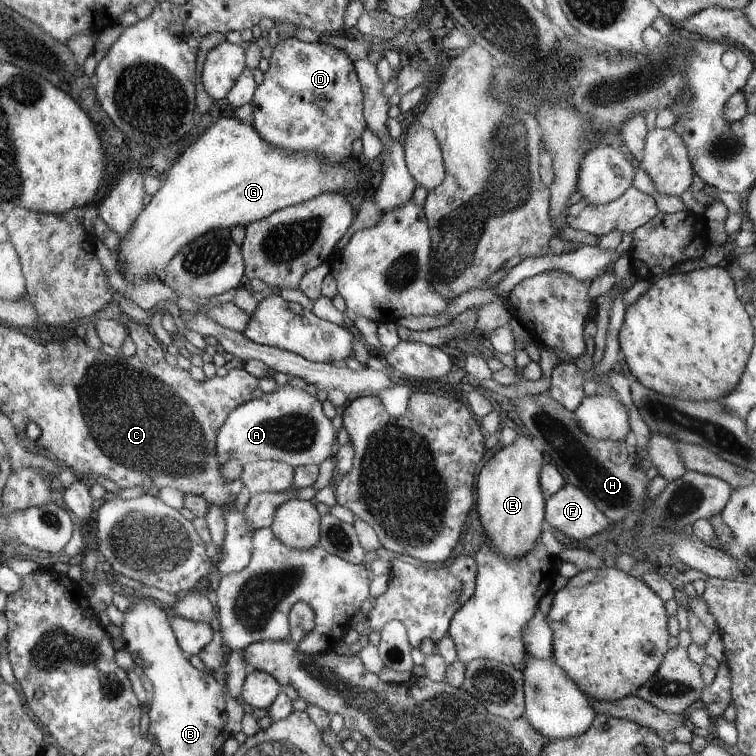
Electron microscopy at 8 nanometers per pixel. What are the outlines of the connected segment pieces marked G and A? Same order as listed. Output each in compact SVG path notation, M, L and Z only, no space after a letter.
M220 117L194 144L182 152L178 162L170 168L166 180L162 182L156 194L152 195L150 203L136 216L126 236L120 239L118 248L113 251L114 258L128 282L140 284L144 280L150 281L157 273L164 272L168 262L180 252L180 248L211 230L245 227L283 208L312 200L320 194L348 196L348 192L358 190L358 170L360 184L364 184L366 192L372 186L372 174L368 170L362 172L362 166L358 166L356 158L346 160L342 164L334 164L332 160L320 158L314 152L288 154L260 136L259 130L253 124L244 124L236 117Z
M289 383L278 386L270 394L241 404L228 416L216 440L216 454L220 464L229 459L245 463L260 460L276 460L292 465L292 468L319 465L332 456L336 430L322 412L322 402L298 390Z

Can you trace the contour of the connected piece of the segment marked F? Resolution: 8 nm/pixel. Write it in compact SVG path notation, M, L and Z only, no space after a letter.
M565 483L558 492L547 497L548 526L566 536L580 542L608 528L609 518L583 489Z

